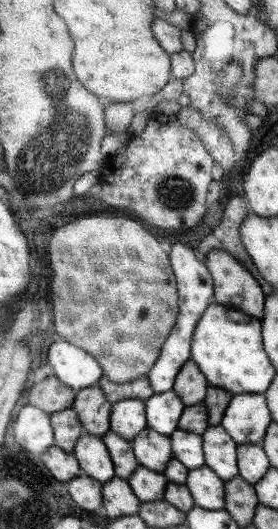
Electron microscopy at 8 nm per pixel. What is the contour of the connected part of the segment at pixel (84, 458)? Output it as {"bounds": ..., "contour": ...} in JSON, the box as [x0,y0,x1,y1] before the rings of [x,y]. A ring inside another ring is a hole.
{"bounds":[74,431,117,483],"contour":[[[85,431],[79,438],[74,453],[83,467],[83,472],[92,478],[107,483],[117,476],[115,462],[103,437]]]}

